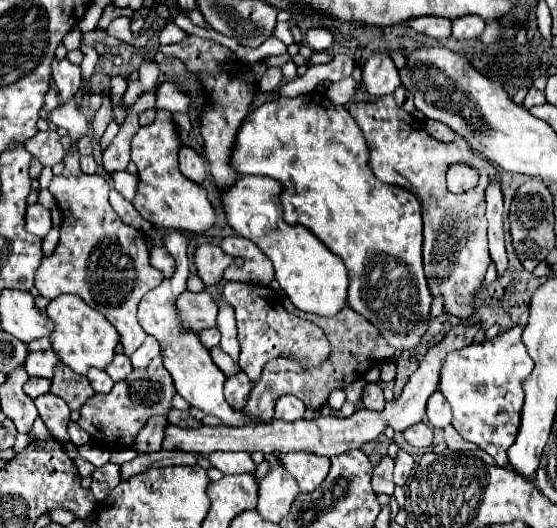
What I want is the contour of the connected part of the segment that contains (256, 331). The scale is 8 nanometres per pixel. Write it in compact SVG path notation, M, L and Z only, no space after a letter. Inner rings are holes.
M225 282L223 296L235 308L239 344L241 344L239 366L251 378L251 382L257 382L261 378L263 366L269 360L279 356L290 356L293 360L297 360L303 368L319 366L323 360L329 358L331 344L329 344L327 336L323 334L323 330L319 326L315 326L313 322L301 320L301 318L285 312L279 296L271 288L247 284L247 282Z

